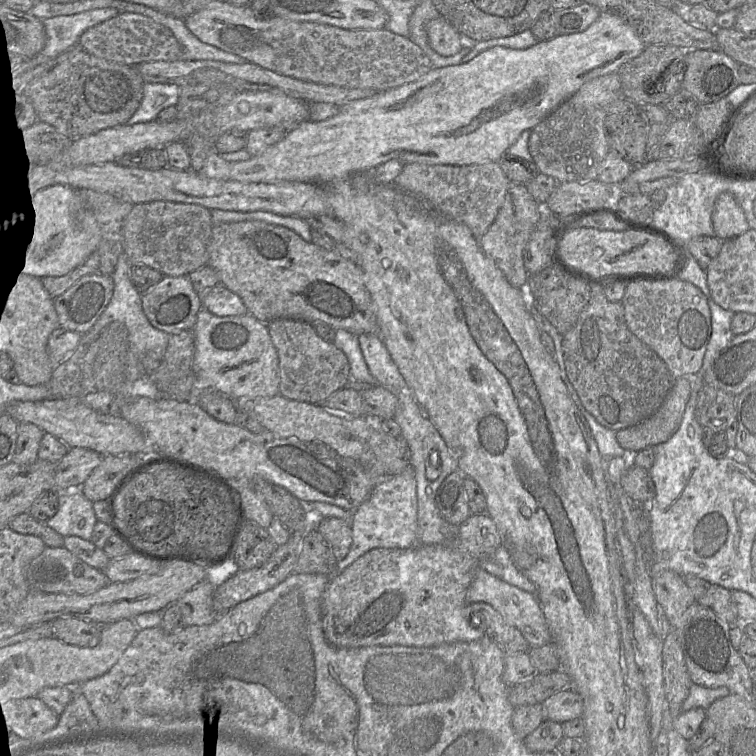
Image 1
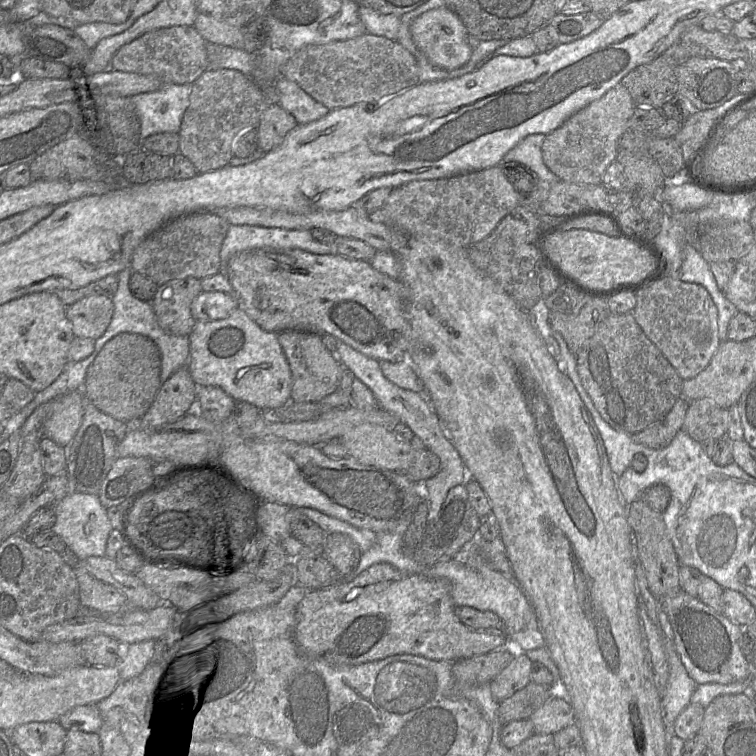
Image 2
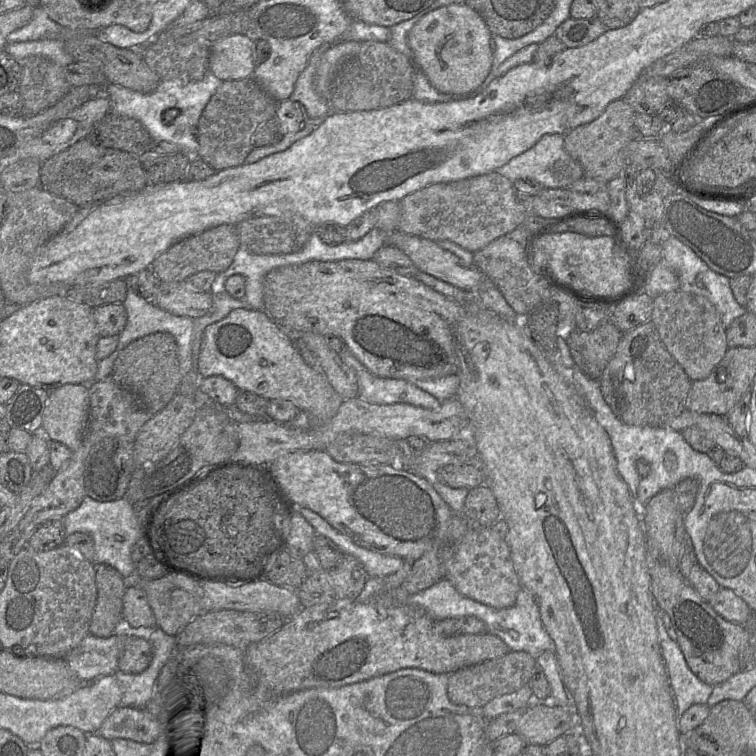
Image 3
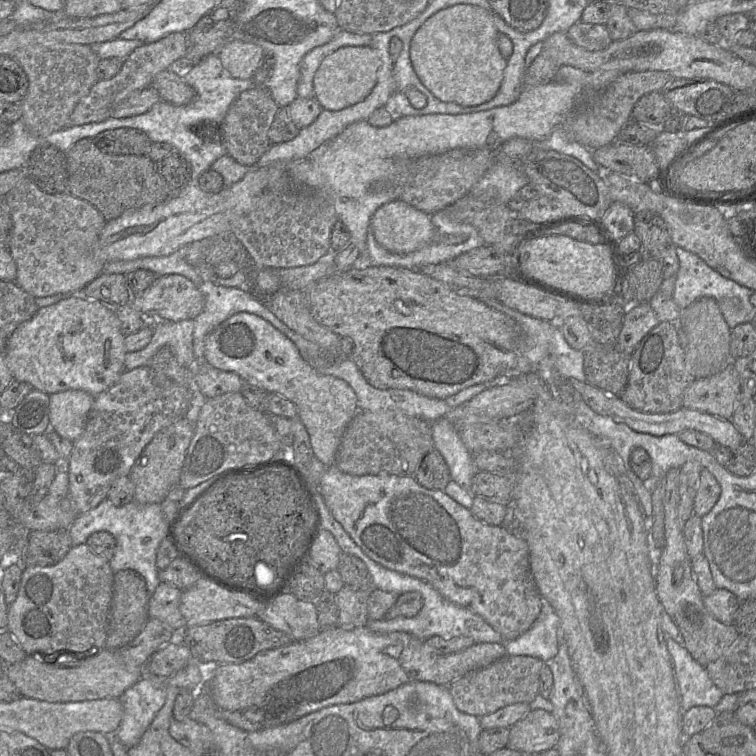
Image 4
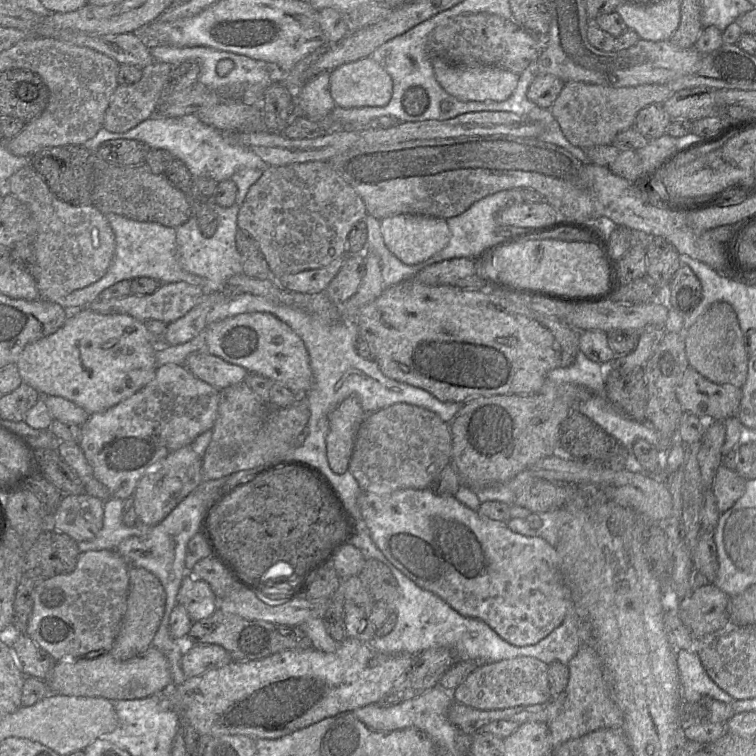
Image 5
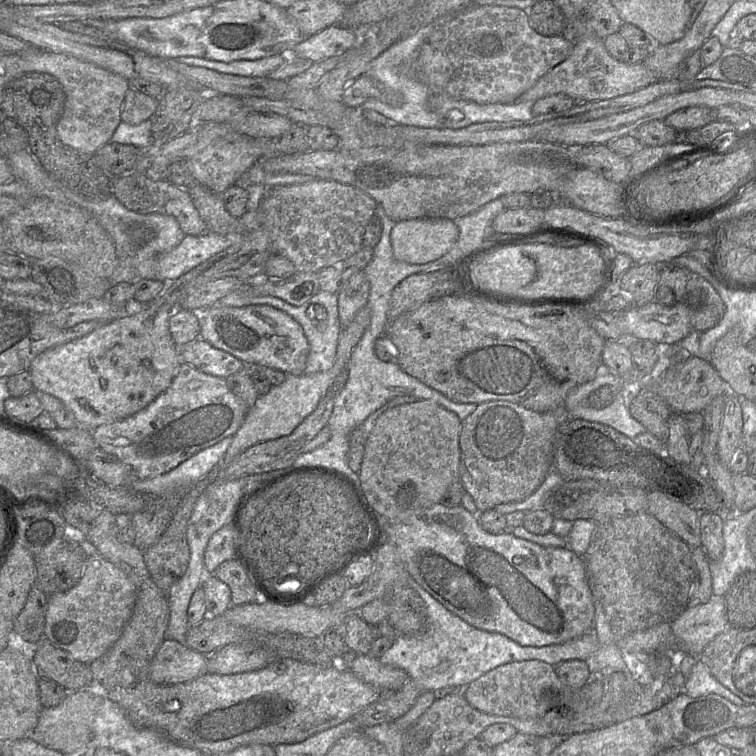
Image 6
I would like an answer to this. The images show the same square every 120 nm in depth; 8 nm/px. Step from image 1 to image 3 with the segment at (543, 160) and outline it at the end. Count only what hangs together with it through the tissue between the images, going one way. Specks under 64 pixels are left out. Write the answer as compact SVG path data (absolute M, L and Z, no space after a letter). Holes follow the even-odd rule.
M624 98L617 99L598 118L564 135L564 148L581 164L584 176L608 182L624 171L624 151L633 140L633 120L633 108Z

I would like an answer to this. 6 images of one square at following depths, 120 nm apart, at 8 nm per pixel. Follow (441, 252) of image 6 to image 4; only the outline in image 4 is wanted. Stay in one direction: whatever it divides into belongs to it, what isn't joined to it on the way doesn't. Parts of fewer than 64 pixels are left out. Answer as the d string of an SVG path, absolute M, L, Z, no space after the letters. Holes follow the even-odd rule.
M401 199L389 201L379 207L371 218L369 228L384 249L398 255L420 249L435 234L431 215Z

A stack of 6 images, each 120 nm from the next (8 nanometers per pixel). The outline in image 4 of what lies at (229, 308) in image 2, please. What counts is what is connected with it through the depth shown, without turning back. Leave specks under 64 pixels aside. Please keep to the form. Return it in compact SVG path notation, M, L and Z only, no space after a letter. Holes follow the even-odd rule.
M182 275L158 277L156 282L139 295L135 295L129 304L148 320L178 322L193 320L202 312L205 299L198 287Z

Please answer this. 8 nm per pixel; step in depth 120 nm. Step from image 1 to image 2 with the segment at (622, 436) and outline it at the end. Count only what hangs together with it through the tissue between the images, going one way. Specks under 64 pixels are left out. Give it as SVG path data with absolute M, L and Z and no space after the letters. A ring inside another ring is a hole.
M680 397L662 420L632 434L633 441L656 449L668 445L682 428L688 404L689 402Z

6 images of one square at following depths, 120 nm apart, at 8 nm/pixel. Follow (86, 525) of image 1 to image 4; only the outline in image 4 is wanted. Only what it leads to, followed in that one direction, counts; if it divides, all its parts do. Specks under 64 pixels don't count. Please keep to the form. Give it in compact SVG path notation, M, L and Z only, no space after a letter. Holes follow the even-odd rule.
M105 499L98 506L91 508L83 514L79 514L68 528L72 544L86 544L89 536L95 532L105 531L110 533L116 540L113 556L109 564L114 572L120 570L133 570L145 581L150 596L161 583L156 565L157 550L160 543L169 537L176 541L172 532L175 521L169 521L160 503L140 504L132 501L123 506L115 506L110 500Z

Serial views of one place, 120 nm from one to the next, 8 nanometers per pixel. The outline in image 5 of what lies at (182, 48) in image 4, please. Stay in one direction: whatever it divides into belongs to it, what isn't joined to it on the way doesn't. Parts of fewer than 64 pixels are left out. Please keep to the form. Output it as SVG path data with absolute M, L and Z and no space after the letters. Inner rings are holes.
M156 61L142 69L142 77L139 82L131 85L120 84L106 114L103 128L112 132L127 132L154 116L171 70L170 64Z

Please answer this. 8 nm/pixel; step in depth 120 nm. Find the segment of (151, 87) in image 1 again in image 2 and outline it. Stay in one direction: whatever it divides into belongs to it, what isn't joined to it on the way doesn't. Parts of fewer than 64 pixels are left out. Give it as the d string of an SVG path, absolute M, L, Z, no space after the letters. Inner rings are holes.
M167 84L155 91L131 96L138 110L143 140L158 133L179 133L184 112L189 106L191 89L192 84Z

